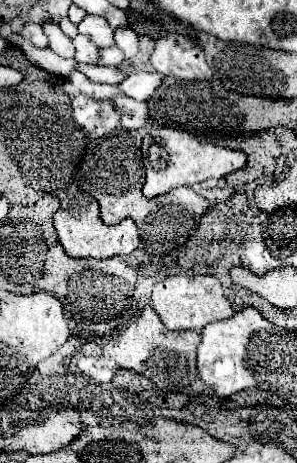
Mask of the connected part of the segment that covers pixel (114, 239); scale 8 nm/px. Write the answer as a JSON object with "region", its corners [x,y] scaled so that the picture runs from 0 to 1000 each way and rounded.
{"region":[[[259,400],[212,425],[199,425],[205,447],[185,460],[185,499],[199,525],[212,529],[219,546],[253,559],[313,555],[313,559],[367,559],[387,551],[434,551],[468,538],[475,516],[461,503],[461,486],[444,473],[418,473],[401,486],[354,486],[333,473],[333,438],[300,421],[279,417]]]}

